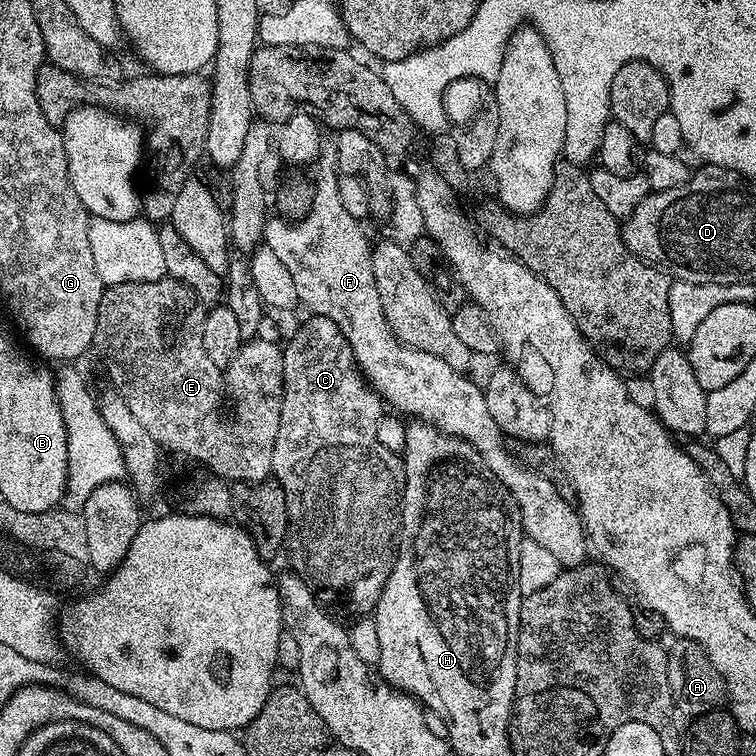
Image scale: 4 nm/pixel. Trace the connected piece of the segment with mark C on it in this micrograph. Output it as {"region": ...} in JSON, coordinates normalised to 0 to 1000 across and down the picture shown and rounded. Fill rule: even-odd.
{"region":[[[417,415],[409,417],[406,421],[409,423],[382,447],[381,456],[377,454],[373,460],[376,467],[376,525],[372,532],[372,550],[368,553],[368,571],[362,583],[360,608],[358,628],[365,639],[373,643],[373,648],[378,653],[378,675],[381,676],[378,735],[381,730],[381,741],[386,745],[388,758],[394,759],[407,771],[410,780],[425,799],[430,802],[446,799],[447,803],[456,804],[460,810],[487,812],[496,806],[500,791],[519,758],[519,749],[524,743],[529,701],[529,668],[534,659],[534,611],[525,599],[505,590],[500,570],[500,562],[505,556],[503,522],[476,496],[476,488],[471,485],[471,475],[463,463],[463,452],[458,452],[452,437],[447,437],[447,431],[442,431],[442,426],[437,426],[437,421],[426,421]]]}

